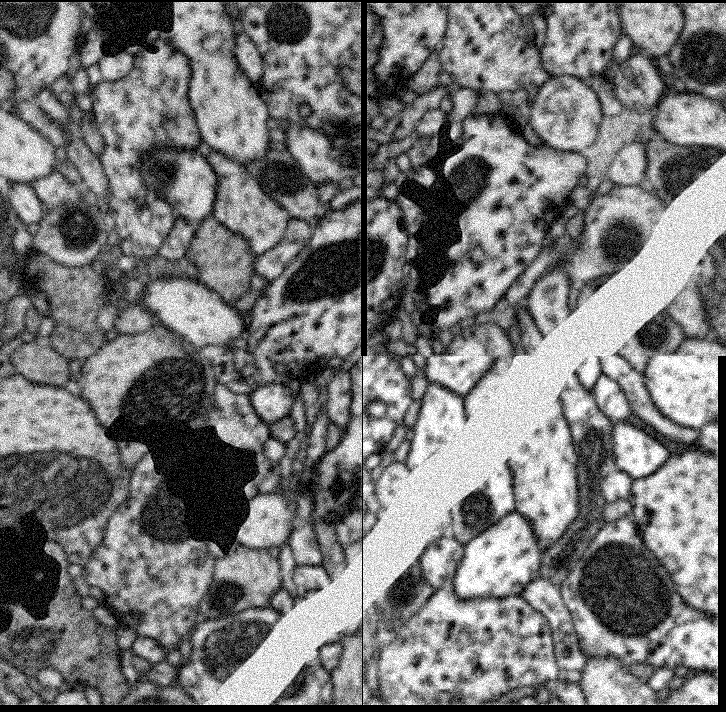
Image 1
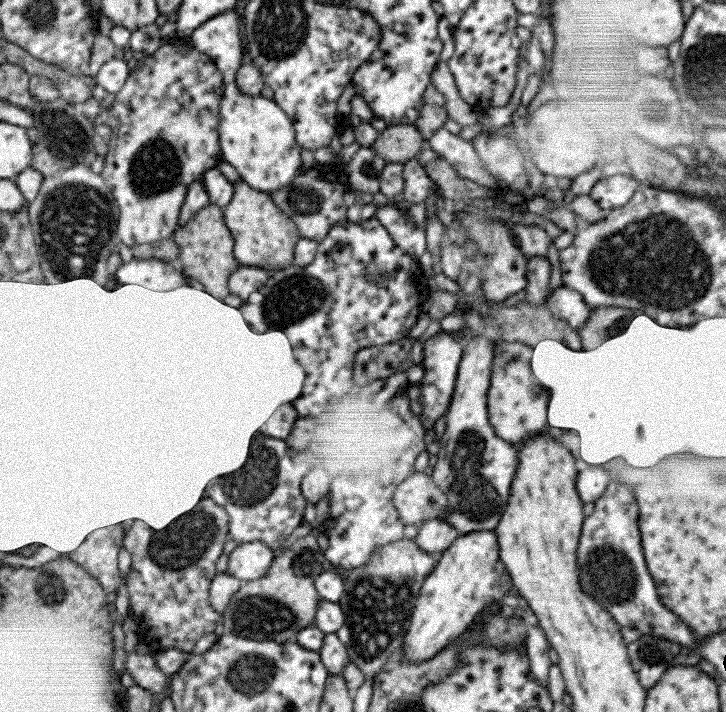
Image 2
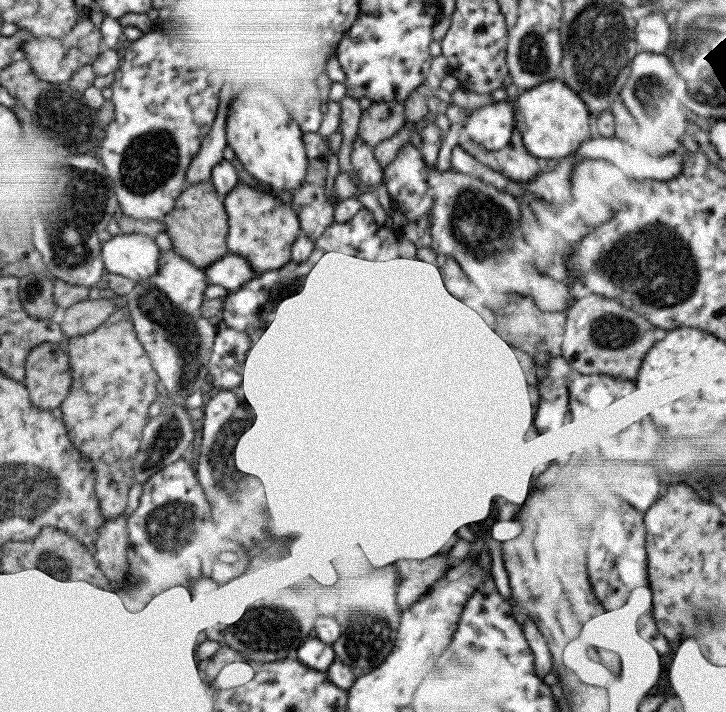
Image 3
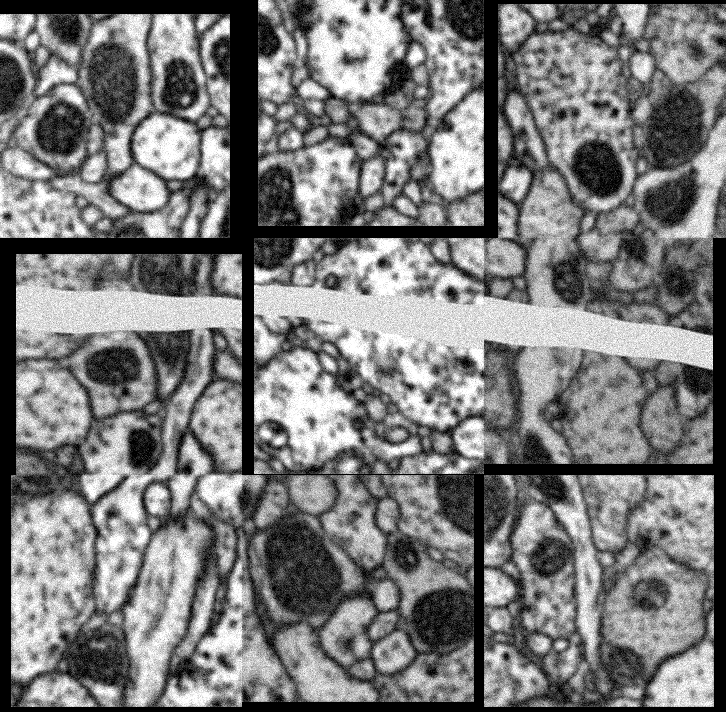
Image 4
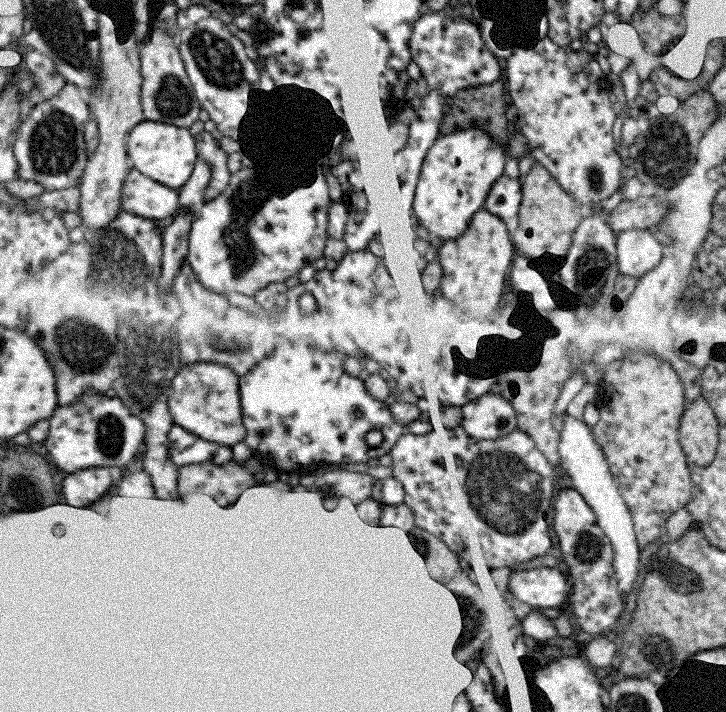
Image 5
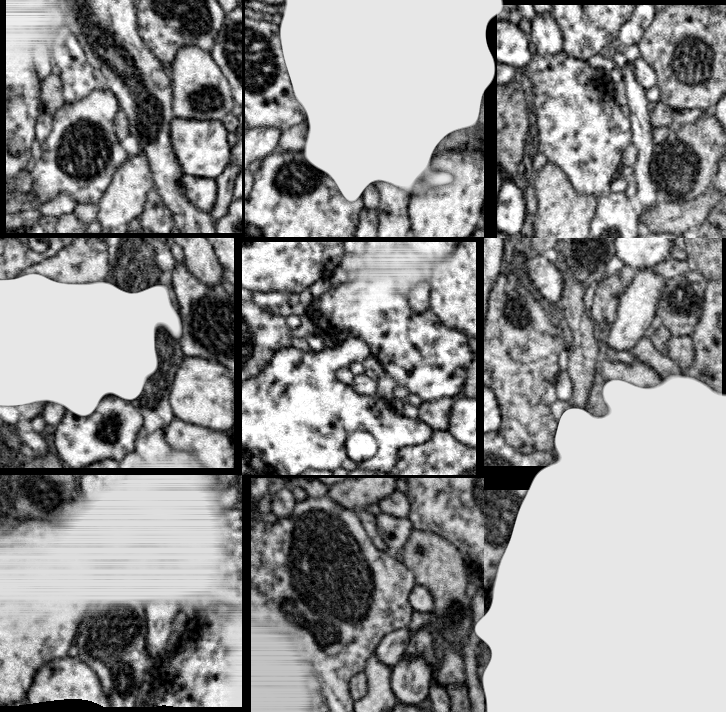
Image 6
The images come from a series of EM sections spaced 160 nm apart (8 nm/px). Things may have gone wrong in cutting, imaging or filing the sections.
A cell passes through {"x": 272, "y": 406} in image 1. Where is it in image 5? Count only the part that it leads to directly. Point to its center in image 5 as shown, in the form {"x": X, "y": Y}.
{"x": 487, "y": 417}

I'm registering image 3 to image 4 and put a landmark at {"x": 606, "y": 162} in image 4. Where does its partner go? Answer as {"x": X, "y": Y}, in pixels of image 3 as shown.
{"x": 134, "y": 159}

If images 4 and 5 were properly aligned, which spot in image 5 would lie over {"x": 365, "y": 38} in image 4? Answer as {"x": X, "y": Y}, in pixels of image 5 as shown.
{"x": 320, "y": 70}

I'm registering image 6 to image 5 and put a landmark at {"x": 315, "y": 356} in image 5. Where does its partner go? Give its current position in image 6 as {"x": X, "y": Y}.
{"x": 302, "y": 360}

